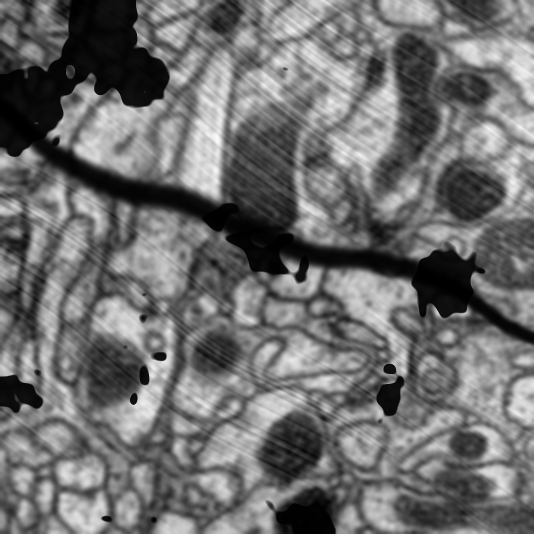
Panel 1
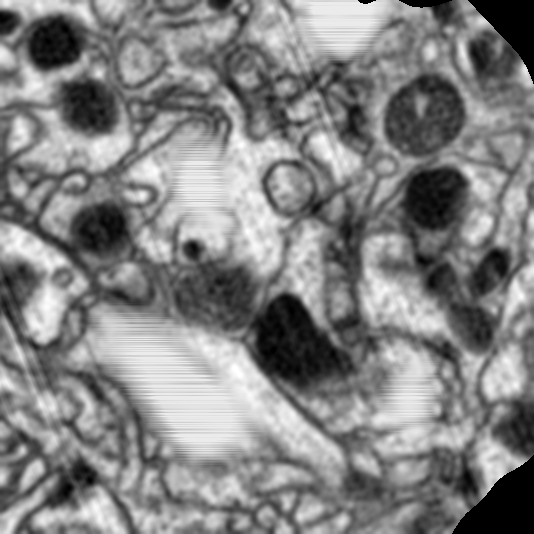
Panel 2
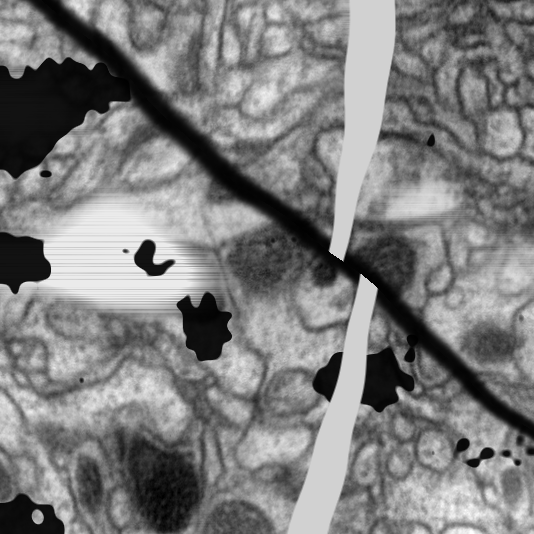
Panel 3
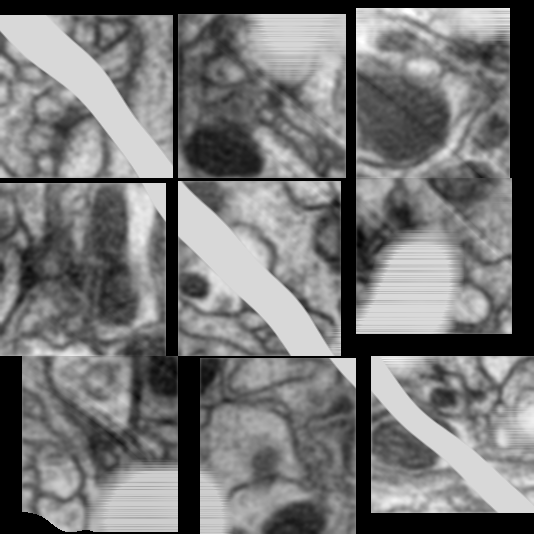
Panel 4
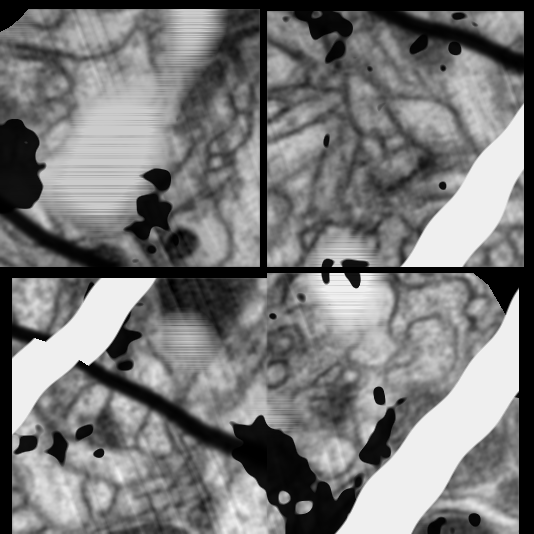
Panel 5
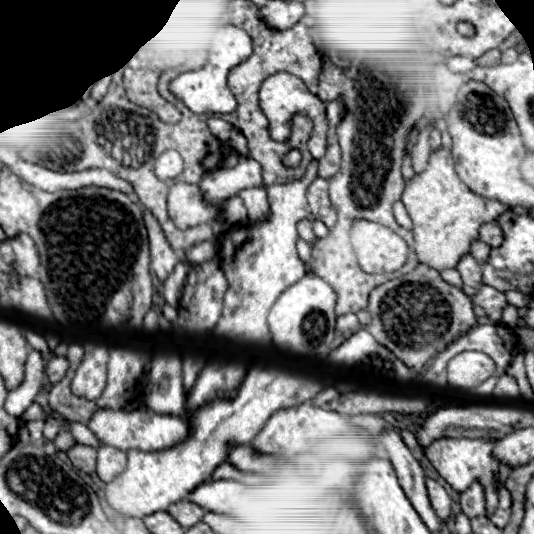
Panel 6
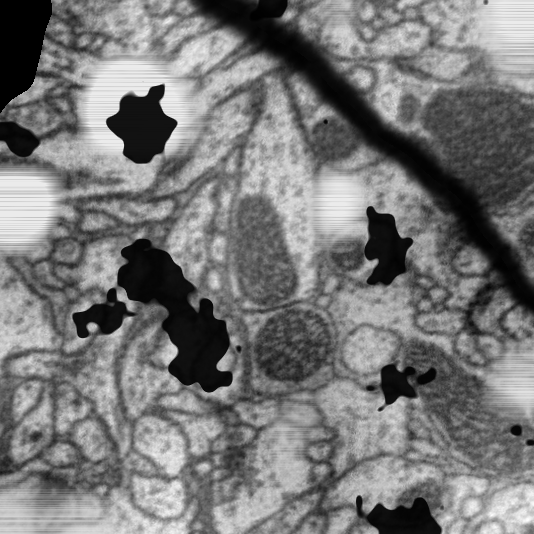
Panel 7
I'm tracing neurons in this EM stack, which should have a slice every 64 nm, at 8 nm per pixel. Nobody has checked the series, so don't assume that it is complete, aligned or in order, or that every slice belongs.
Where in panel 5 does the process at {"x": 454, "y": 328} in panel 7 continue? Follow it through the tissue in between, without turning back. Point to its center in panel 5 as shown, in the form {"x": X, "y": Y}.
{"x": 226, "y": 142}

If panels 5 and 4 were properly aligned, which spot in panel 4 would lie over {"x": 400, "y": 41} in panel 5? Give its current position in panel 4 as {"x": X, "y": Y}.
{"x": 86, "y": 241}

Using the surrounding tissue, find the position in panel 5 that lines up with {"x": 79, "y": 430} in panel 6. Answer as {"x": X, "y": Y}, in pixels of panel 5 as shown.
{"x": 144, "y": 485}

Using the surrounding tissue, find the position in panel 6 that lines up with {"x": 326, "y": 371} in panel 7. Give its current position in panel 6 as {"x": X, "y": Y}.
{"x": 420, "y": 273}

